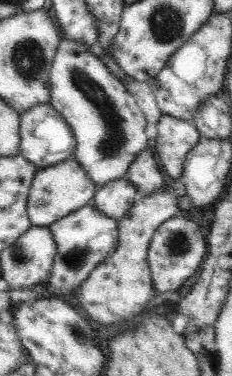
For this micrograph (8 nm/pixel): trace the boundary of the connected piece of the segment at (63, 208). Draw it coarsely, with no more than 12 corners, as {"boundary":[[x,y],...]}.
{"boundary":[[74,156],[37,169],[34,226],[92,203],[98,186]]}

